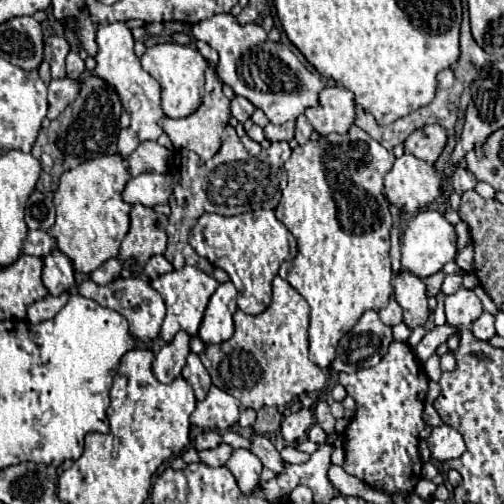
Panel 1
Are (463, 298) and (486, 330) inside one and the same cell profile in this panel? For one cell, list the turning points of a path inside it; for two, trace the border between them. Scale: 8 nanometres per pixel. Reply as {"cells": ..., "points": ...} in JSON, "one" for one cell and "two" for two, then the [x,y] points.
{"cells":"two","points":[[471,328],[472,323],[485,311]]}

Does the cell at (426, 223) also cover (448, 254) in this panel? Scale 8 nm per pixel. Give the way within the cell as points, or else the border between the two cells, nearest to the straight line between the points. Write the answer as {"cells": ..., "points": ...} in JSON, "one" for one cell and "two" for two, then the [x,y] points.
{"cells":"one","points":[[438,236]]}

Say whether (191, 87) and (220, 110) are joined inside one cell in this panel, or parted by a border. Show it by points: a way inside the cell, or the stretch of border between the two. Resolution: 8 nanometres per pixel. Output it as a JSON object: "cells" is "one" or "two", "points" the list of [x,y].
{"cells":"two","points":[[165,116],[173,118],[188,117],[200,106],[203,86],[205,85],[205,72],[209,64]]}

